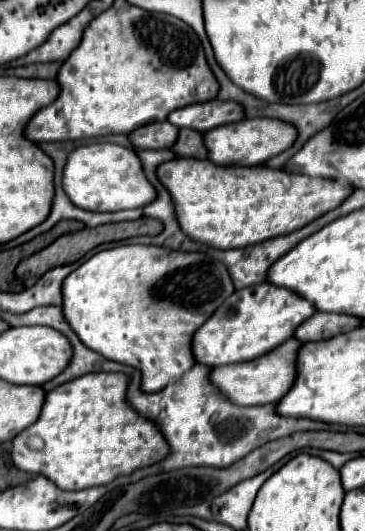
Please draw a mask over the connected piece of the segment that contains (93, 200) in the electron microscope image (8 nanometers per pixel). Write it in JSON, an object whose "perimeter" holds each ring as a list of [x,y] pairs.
{"perimeter":[[[92,143],[70,151],[62,171],[62,189],[72,205],[84,211],[136,209],[156,197],[154,187],[142,173],[138,155],[132,149],[114,143]]]}

